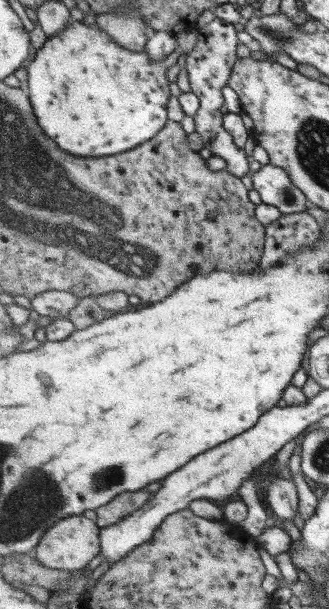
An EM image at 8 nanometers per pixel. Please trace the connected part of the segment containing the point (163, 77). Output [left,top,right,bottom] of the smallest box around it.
[28,21,185,157]

